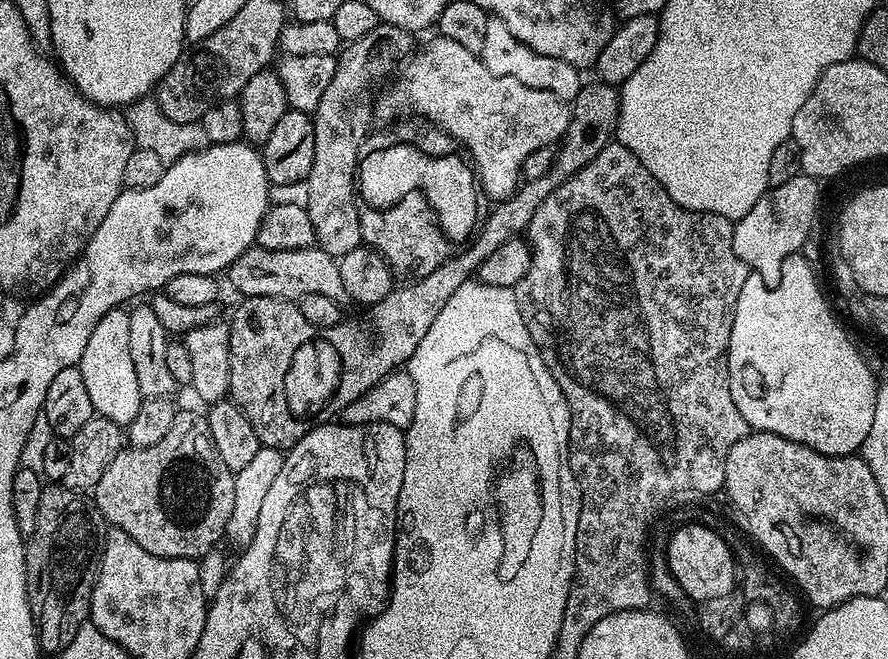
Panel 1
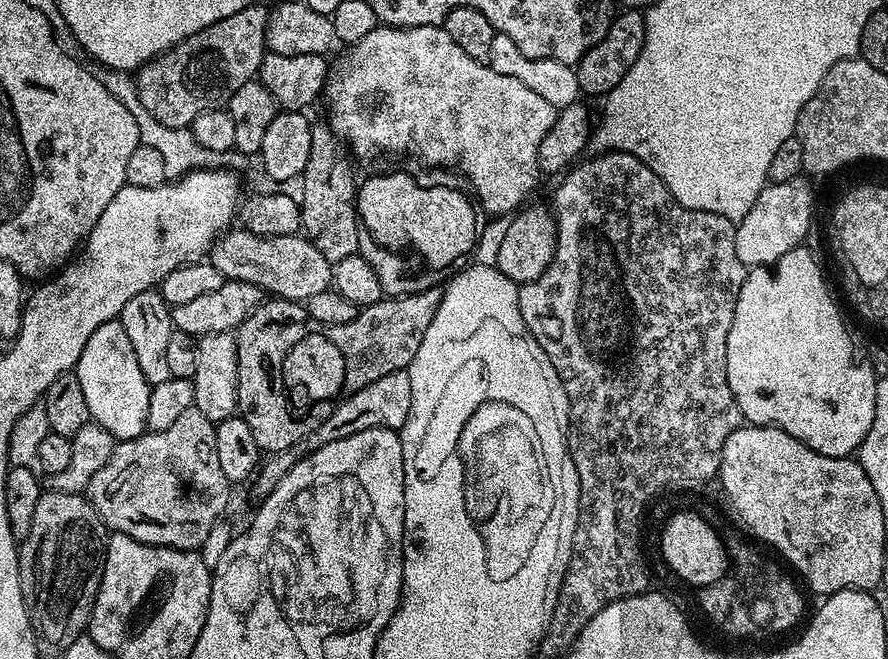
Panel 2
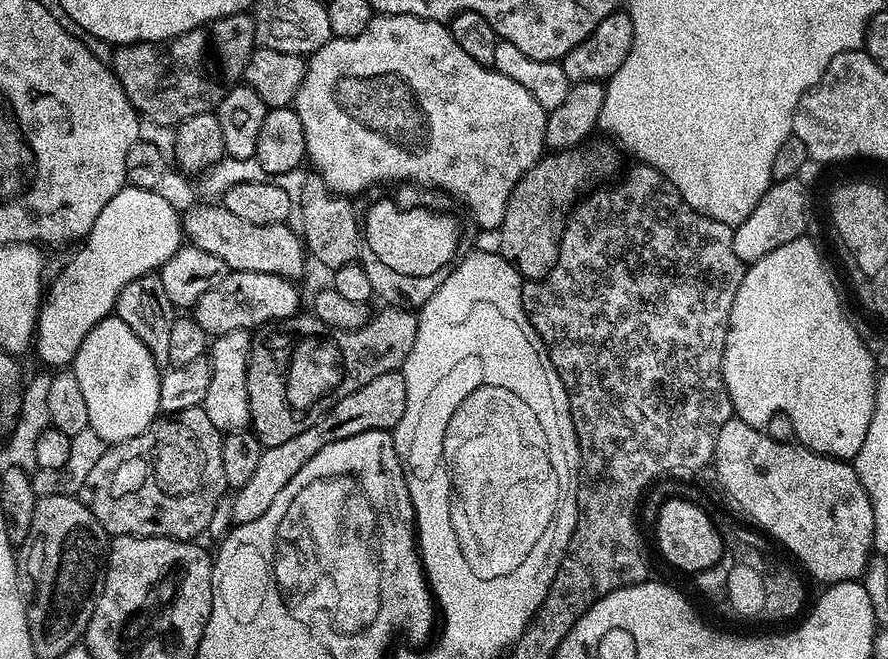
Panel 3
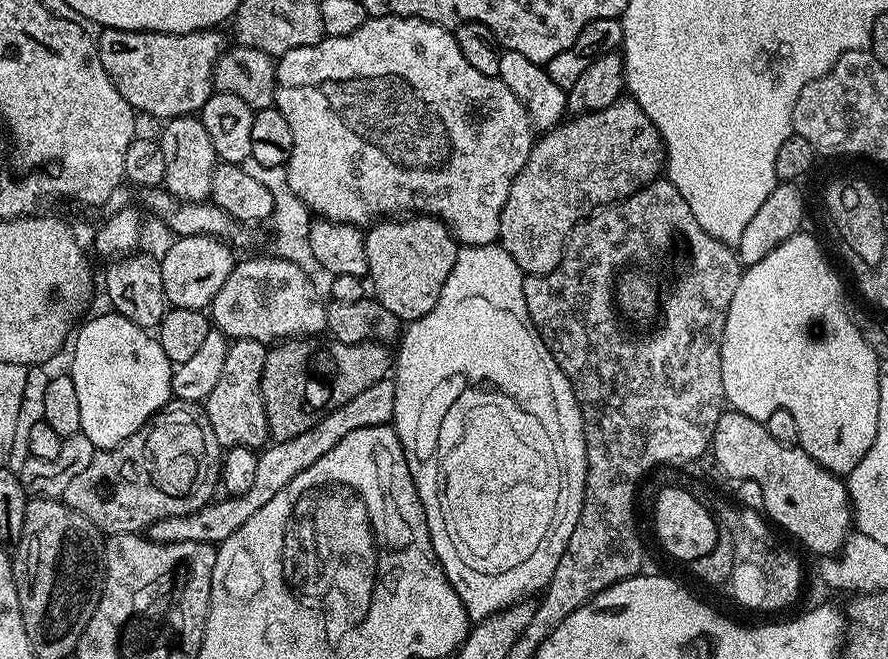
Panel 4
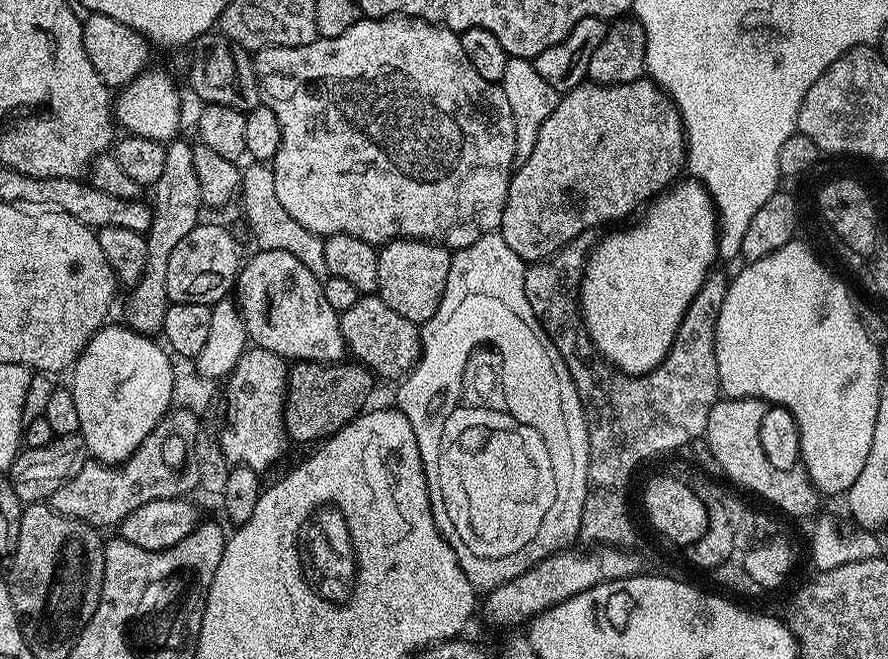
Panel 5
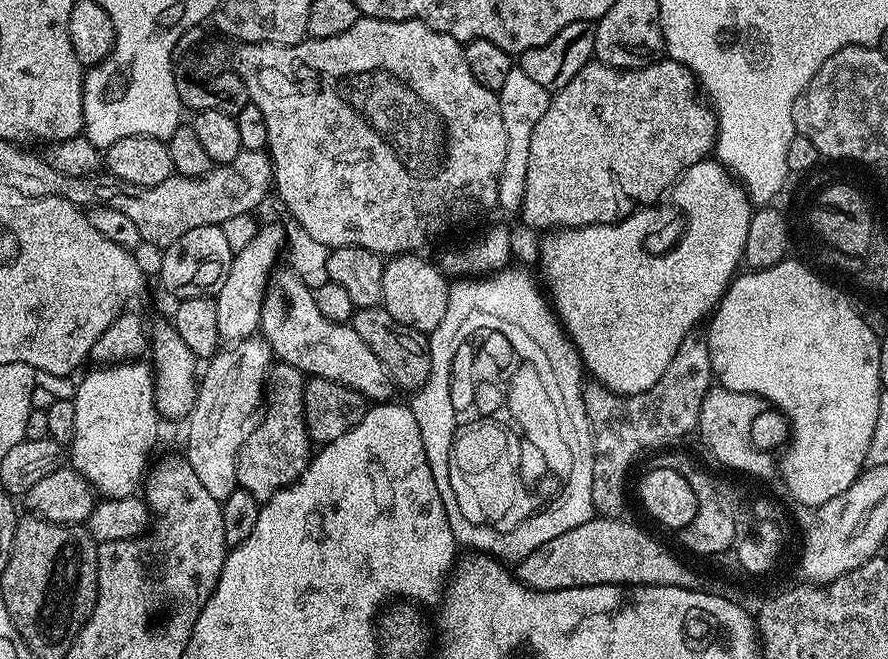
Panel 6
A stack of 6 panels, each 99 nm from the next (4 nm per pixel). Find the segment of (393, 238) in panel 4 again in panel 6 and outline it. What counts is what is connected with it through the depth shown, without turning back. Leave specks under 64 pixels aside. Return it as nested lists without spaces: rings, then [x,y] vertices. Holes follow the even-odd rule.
[[[401,254],[393,256],[384,265],[382,274],[382,307],[394,322],[410,326],[414,330],[431,334],[446,318],[448,309],[449,277],[439,263],[431,264],[424,254]]]

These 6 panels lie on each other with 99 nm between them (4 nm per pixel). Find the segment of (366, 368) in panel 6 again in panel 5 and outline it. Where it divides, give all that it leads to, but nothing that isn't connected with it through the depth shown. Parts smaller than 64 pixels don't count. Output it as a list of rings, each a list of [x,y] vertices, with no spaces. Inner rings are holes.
[[[284,249],[254,252],[249,260],[247,257],[243,261],[234,285],[234,300],[244,320],[249,341],[255,347],[274,350],[274,354],[283,356],[289,362],[313,360],[319,364],[334,364],[343,361],[346,345],[340,329],[340,313],[336,312],[326,299],[322,280]]]

